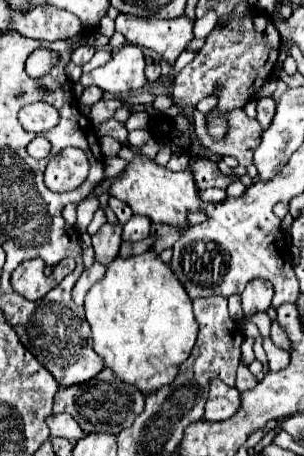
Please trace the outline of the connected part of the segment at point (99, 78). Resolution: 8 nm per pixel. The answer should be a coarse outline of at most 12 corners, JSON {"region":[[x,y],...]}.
{"region":[[123,45],[83,87],[125,95],[147,83],[143,51]]}

